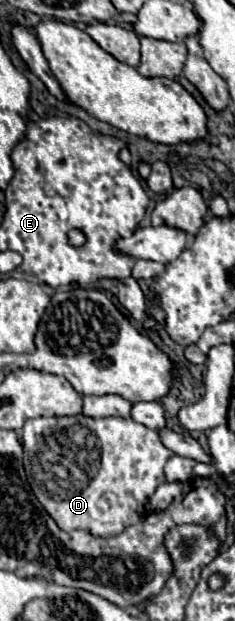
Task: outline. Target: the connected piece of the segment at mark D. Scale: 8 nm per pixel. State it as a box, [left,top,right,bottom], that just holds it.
[22,414,172,536]

